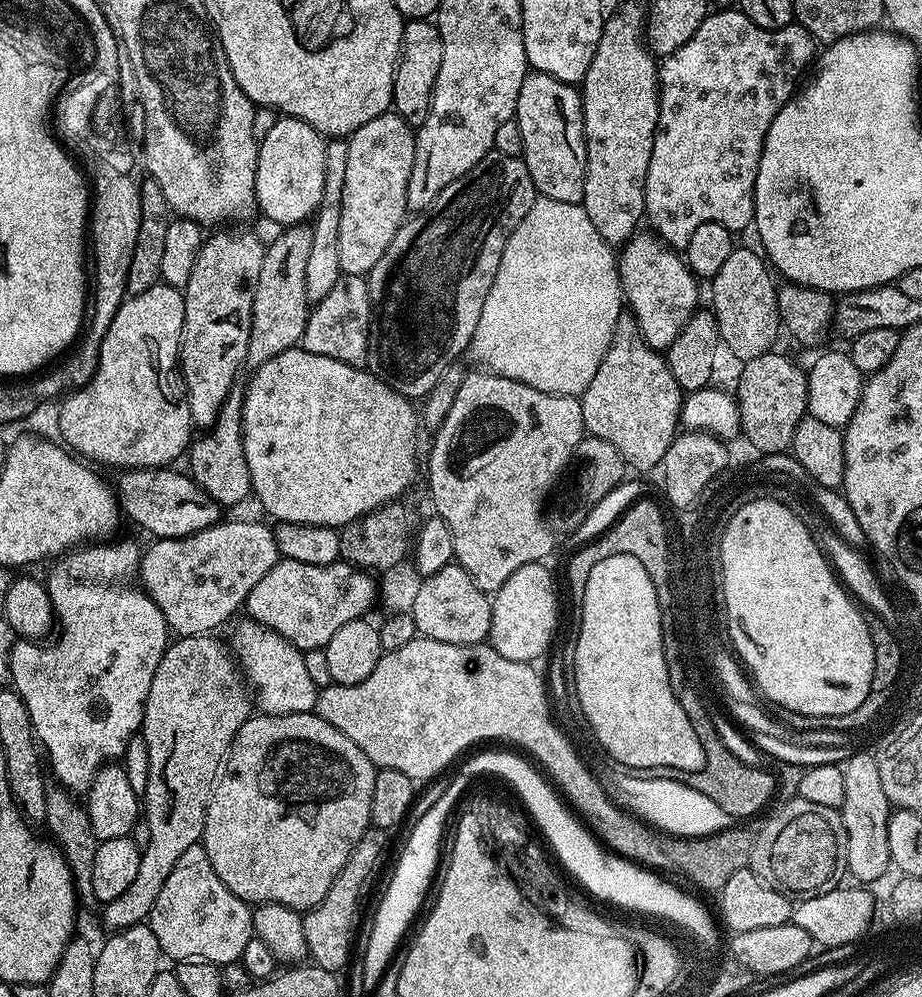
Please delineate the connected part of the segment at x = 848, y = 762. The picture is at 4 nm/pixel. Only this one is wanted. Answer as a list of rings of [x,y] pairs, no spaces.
[[[865,750],[865,752],[853,751],[851,755],[840,764],[840,769],[842,770],[842,778],[844,779],[846,798],[842,798],[842,806],[839,808],[840,817],[842,822],[846,826],[846,862],[848,863],[846,872],[850,877],[853,876],[853,881],[859,882],[864,886],[872,886],[875,880],[880,880],[883,878],[887,872],[890,872],[890,865],[892,859],[890,858],[890,842],[886,842],[886,830],[888,829],[888,817],[890,815],[890,805],[888,799],[886,798],[886,790],[882,790],[882,777],[878,774],[878,765],[872,757],[871,751]]]

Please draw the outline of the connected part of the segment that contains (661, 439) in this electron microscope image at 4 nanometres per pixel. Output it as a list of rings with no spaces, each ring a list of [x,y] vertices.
[[[622,314],[614,326],[612,341],[606,350],[602,366],[598,366],[598,374],[590,378],[590,386],[586,386],[586,390],[579,397],[584,431],[589,436],[597,436],[610,442],[610,446],[618,450],[625,465],[632,467],[633,464],[636,468],[663,465],[666,450],[670,450],[673,440],[678,435],[681,404],[685,397],[685,393],[680,391],[678,382],[674,382],[674,374],[670,374],[667,359],[644,341],[631,315]]]

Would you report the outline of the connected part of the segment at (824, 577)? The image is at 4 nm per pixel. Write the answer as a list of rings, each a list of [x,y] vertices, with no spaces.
[[[758,500],[744,503],[727,520],[724,533],[721,534],[720,558],[721,574],[724,583],[724,610],[728,621],[728,638],[735,655],[742,661],[743,667],[750,673],[755,687],[765,692],[776,704],[781,704],[788,712],[797,712],[800,716],[831,716],[848,715],[859,708],[870,694],[871,671],[876,665],[874,656],[873,629],[864,621],[859,612],[857,601],[846,591],[838,579],[832,564],[826,559],[818,540],[808,533],[808,528],[792,513],[793,509],[779,502]]]

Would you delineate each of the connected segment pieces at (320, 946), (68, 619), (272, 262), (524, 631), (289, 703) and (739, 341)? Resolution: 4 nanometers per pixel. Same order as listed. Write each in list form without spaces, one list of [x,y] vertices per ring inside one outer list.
[[[369,826],[365,829],[362,838],[358,838],[358,846],[354,846],[350,858],[346,858],[346,866],[342,866],[334,878],[330,890],[326,890],[326,898],[303,913],[308,956],[315,967],[339,973],[340,968],[347,966],[356,931],[360,928],[360,905],[388,856],[388,836],[389,833],[382,828]]]
[[[116,540],[111,542],[88,542],[83,546],[77,546],[67,554],[59,557],[52,568],[52,573],[46,579],[48,597],[52,603],[55,623],[60,628],[60,637],[53,644],[49,642],[37,642],[34,640],[17,639],[16,645],[8,652],[8,672],[12,675],[11,687],[26,702],[26,710],[30,710],[30,722],[36,731],[37,741],[46,757],[47,767],[56,775],[55,783],[59,787],[73,793],[87,793],[88,787],[94,782],[94,778],[100,773],[101,768],[109,762],[121,759],[130,742],[141,731],[144,723],[144,707],[146,698],[150,694],[150,682],[154,682],[154,674],[158,670],[158,662],[162,662],[162,654],[167,650],[170,643],[170,629],[162,610],[148,597],[147,592],[138,583],[140,571],[141,545],[136,545],[132,540]]]
[[[303,223],[277,232],[280,233],[272,241],[267,241],[262,274],[258,274],[258,286],[254,290],[247,358],[247,363],[253,369],[270,362],[270,358],[297,347],[303,341],[310,311],[310,301],[306,298],[306,266],[312,229],[307,223]]]
[[[534,563],[514,570],[514,574],[510,574],[491,597],[491,602],[490,647],[503,657],[514,660],[526,661],[545,655],[548,634],[552,630],[553,599],[548,574],[543,568]]]
[[[237,619],[231,625],[233,628],[230,648],[239,671],[254,693],[255,707],[270,716],[313,711],[318,689],[310,678],[310,673],[306,671],[304,652],[274,630],[259,624],[257,620],[243,619]]]
[[[733,247],[730,258],[726,258],[726,263],[718,269],[718,274],[710,277],[710,310],[716,315],[720,342],[737,362],[753,360],[773,351],[775,344],[772,343],[775,342],[776,335],[781,335],[782,332],[776,293],[777,281],[772,281],[773,273],[765,257],[753,248]]]

